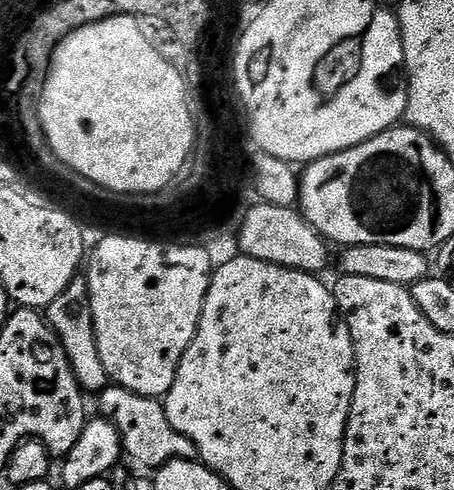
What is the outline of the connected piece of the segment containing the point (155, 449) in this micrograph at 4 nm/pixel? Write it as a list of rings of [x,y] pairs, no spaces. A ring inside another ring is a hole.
[[[109,384],[98,395],[99,413],[116,425],[120,433],[120,444],[125,455],[133,458],[137,467],[144,467],[155,472],[160,467],[174,460],[197,461],[196,446],[174,424],[170,424],[170,416],[166,416],[163,401],[150,396],[142,396],[130,392],[125,386]]]

